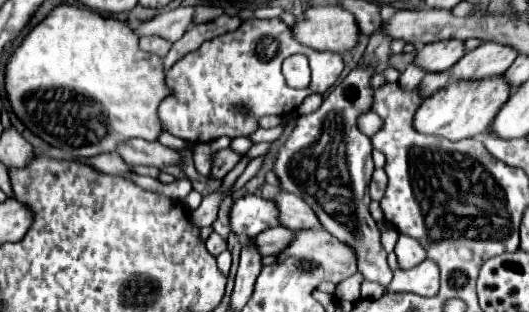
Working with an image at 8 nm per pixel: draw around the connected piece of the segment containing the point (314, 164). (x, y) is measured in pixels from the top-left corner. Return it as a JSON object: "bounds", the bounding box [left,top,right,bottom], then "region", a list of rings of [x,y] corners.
{"bounds":[275,65,393,287],"region":[[[357,65],[341,83],[337,83],[323,99],[321,107],[309,115],[297,117],[295,129],[281,147],[275,173],[283,191],[291,191],[305,199],[317,213],[321,225],[339,241],[353,247],[359,259],[359,273],[387,287],[393,279],[393,271],[387,265],[387,253],[379,241],[377,221],[369,213],[369,181],[373,173],[371,139],[357,127],[357,117],[369,113],[373,107],[371,77],[373,67]]]}

